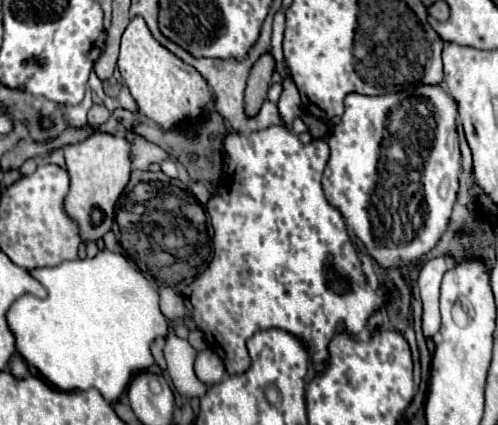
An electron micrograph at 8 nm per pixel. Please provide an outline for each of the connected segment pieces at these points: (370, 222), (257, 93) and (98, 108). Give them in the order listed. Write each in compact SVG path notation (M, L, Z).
M421 85L379 97L359 93L345 97L341 123L337 123L327 137L331 157L323 175L323 191L379 265L391 267L415 261L429 253L447 231L461 171L457 115L457 101L443 85Z
M263 53L249 73L247 91L245 91L245 111L247 111L247 115L255 115L259 111L261 103L265 101L273 71L275 71L275 57L271 53Z
M99 103L99 105L93 105L91 107L91 111L89 111L89 125L91 127L99 127L99 125L103 125L107 119L109 119L109 109L103 105L103 103Z

